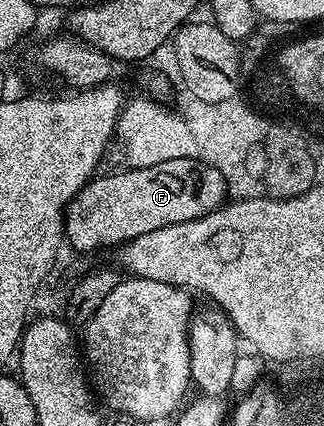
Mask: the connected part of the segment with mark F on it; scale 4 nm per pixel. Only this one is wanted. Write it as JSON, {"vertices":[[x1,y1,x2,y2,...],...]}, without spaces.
{"vertices":[[198,157,125,170,115,175,99,174,76,193,64,212,64,239,67,244,71,243,78,251,117,248,130,239,152,233,152,229,164,229,180,221,204,217,228,199,225,177,212,164]]}

